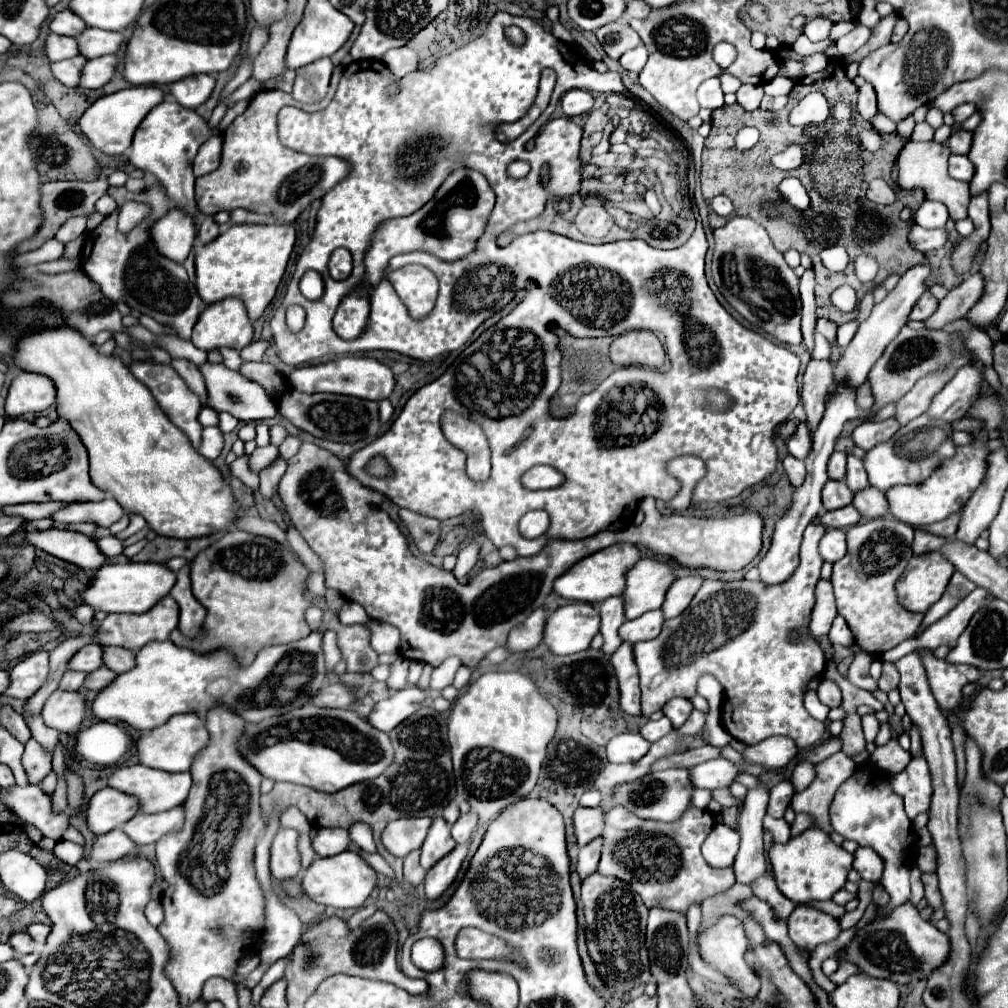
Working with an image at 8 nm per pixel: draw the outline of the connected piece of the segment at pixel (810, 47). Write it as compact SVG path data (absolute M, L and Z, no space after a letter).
M801 34L793 45L791 45L791 49L798 55L805 57L815 53L824 53L832 44L834 44L834 42L829 39L812 43L804 34Z

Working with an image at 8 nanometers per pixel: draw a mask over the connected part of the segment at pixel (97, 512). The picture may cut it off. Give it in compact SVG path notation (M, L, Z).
M113 498L101 502L75 502L53 514L55 522L63 522L63 524L91 522L103 528L109 528L119 518L121 518L121 506Z

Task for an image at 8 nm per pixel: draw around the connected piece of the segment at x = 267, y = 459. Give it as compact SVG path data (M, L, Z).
M273 444L265 446L265 448L255 448L253 454L249 454L249 470L251 472L261 472L263 468L267 468L271 464L271 460L277 456L277 448Z

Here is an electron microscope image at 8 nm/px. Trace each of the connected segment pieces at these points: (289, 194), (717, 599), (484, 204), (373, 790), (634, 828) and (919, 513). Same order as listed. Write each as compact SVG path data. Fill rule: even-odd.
M261 90L251 100L249 108L225 130L219 168L195 180L195 198L205 216L215 216L221 210L231 212L235 208L245 208L293 222L313 200L323 198L351 172L351 164L343 158L311 156L283 146L277 138L277 112L283 106L293 106L291 94Z
M807 526L801 542L801 562L797 570L781 584L767 586L761 580L705 580L701 590L695 594L689 608L673 620L667 620L663 632L647 642L635 644L635 662L639 666L641 676L641 714L651 716L661 710L665 702L671 698L695 696L697 680L703 674L711 674L723 686L725 702L721 708L725 730L739 742L757 744L757 740L765 740L771 736L787 736L795 740L799 750L811 748L825 734L825 722L811 718L803 706L803 694L809 688L809 682L823 674L825 656L821 656L821 648L809 636L809 622L815 604L815 584L819 580L819 572L823 566L823 558L819 554L819 540L823 538L823 526ZM797 632L804 638L793 644L789 642L789 634Z
M471 168L453 170L451 176L439 186L435 196L423 208L419 208L415 214L411 214L407 218L389 220L379 228L379 232L375 234L371 248L367 250L367 256L365 256L367 286L383 280L387 262L395 254L401 254L401 252L425 250L447 262L453 262L453 260L459 260L459 258L471 254L475 250L477 238L485 230L493 204L495 204L495 192L485 182L483 174L479 174Z
M419 708L389 732L395 746L395 764L379 778L349 786L335 794L317 792L307 786L277 782L275 788L261 798L263 816L269 818L273 804L279 812L287 806L297 806L315 828L349 828L355 822L365 822L373 828L373 838L379 840L385 826L397 818L409 816L439 816L455 796L455 776L451 766L451 748L447 740L447 716L433 708Z
M615 806L605 814L605 828L601 834L603 850L597 872L631 884L649 910L653 906L663 906L663 910L687 914L689 906L701 904L735 884L733 868L711 868L701 856L701 844L713 826L715 816L709 810L699 810L695 806L671 824L643 820L627 808Z
M983 432L975 434L977 444L973 446L959 446L955 458L945 460L939 470L935 470L923 484L903 484L903 486L893 486L887 490L887 500L889 500L889 510L891 514L911 526L923 526L923 524L933 524L939 522L955 512L959 512L965 504L965 500L973 494L975 486L981 484L985 470L987 470L987 454L989 448L985 446L987 436Z

